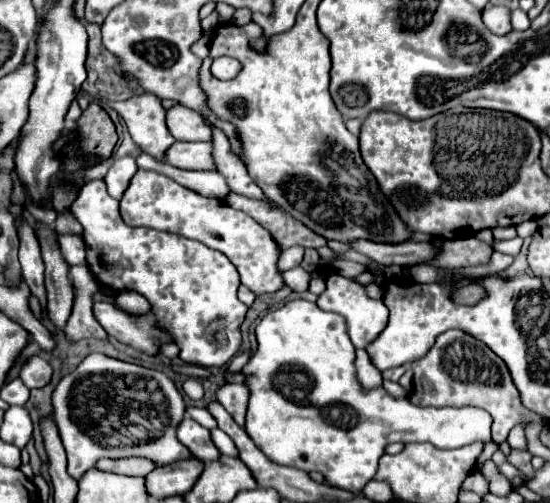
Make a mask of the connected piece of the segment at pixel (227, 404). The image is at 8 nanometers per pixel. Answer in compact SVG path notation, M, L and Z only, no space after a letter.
M227 383L217 391L217 399L219 403L229 411L229 415L245 429L245 409L247 409L247 401L249 401L249 387L247 385L239 385L239 383Z

